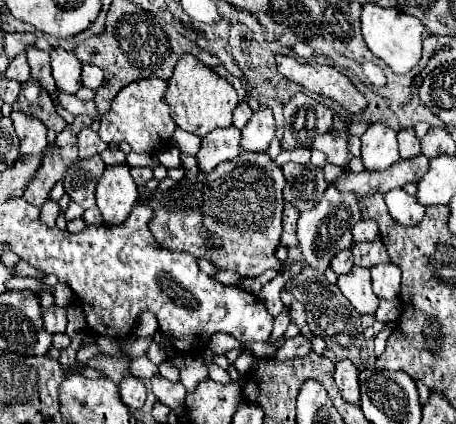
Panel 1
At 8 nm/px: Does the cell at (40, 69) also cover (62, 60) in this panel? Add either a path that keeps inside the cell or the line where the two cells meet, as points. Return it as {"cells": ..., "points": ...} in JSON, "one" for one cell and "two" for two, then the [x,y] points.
{"cells":"two","points":[[50,52],[50,64],[52,69],[52,76],[55,80],[56,90]]}

